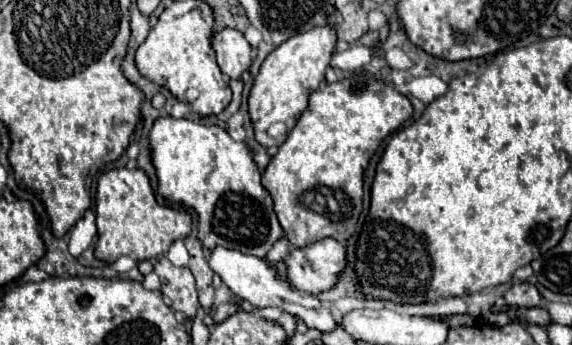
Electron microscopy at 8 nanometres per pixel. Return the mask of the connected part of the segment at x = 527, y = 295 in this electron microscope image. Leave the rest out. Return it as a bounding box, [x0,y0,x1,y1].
[504,282,542,308]

